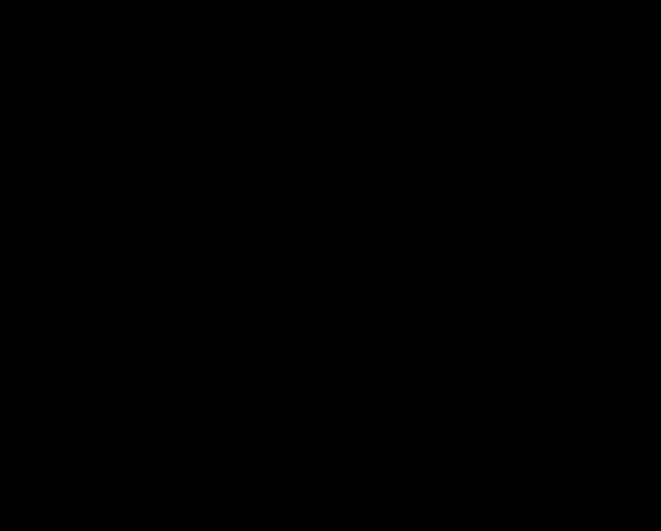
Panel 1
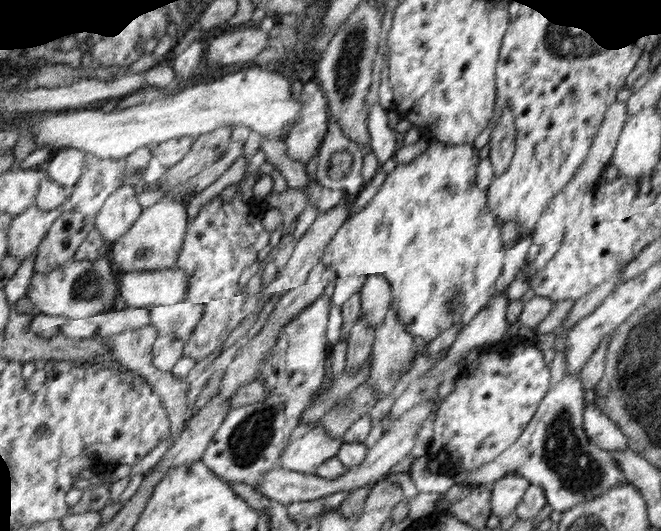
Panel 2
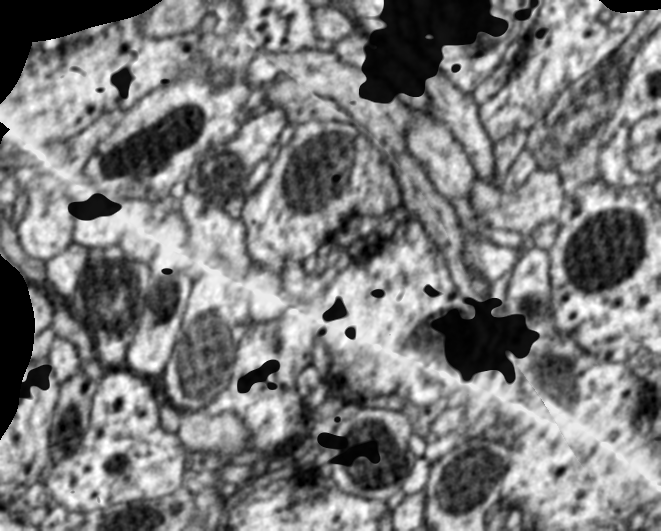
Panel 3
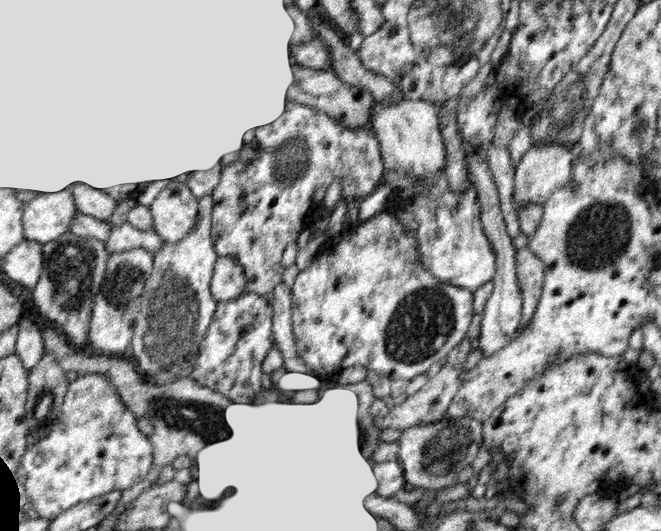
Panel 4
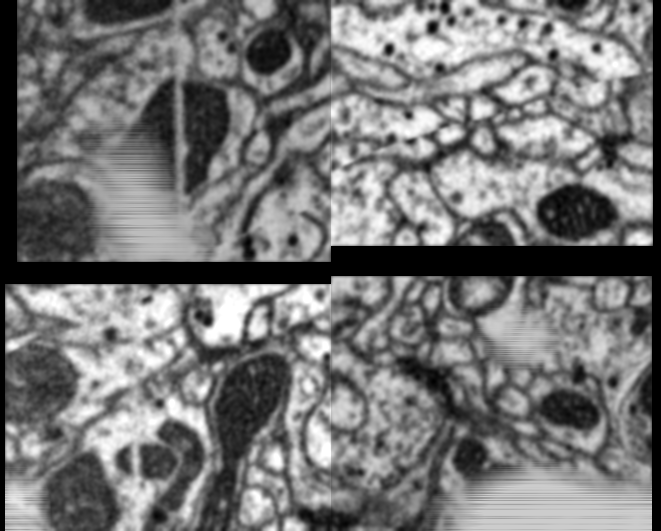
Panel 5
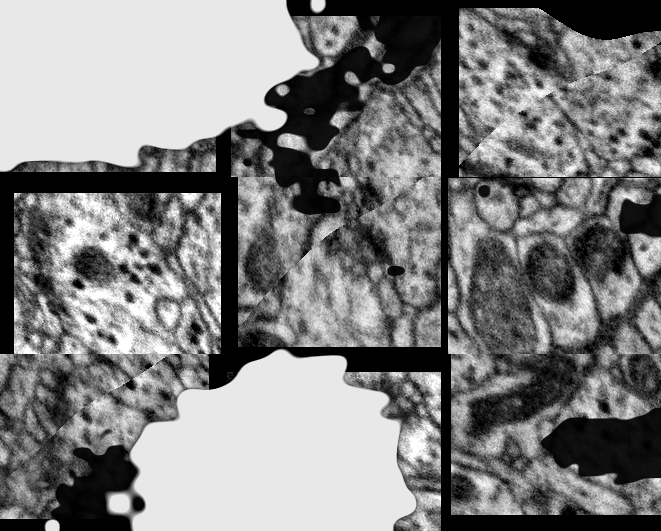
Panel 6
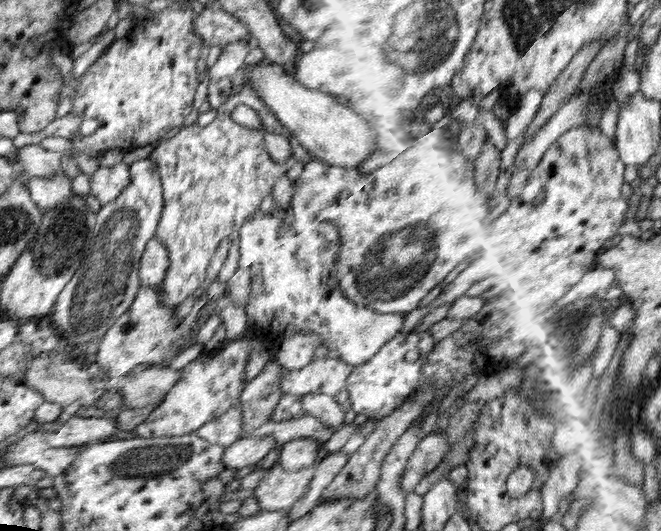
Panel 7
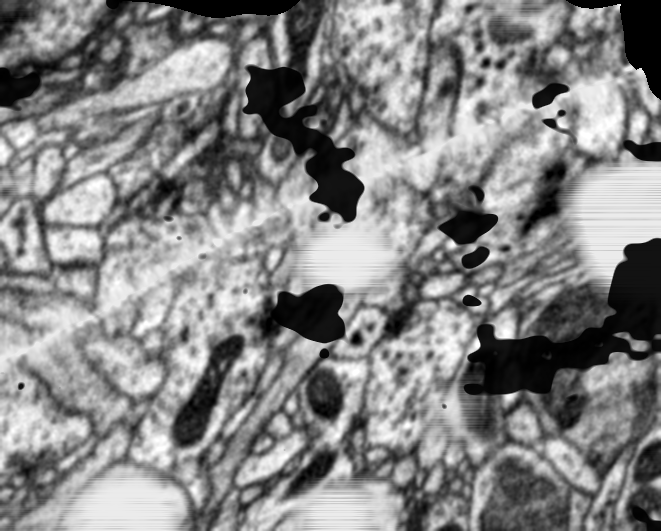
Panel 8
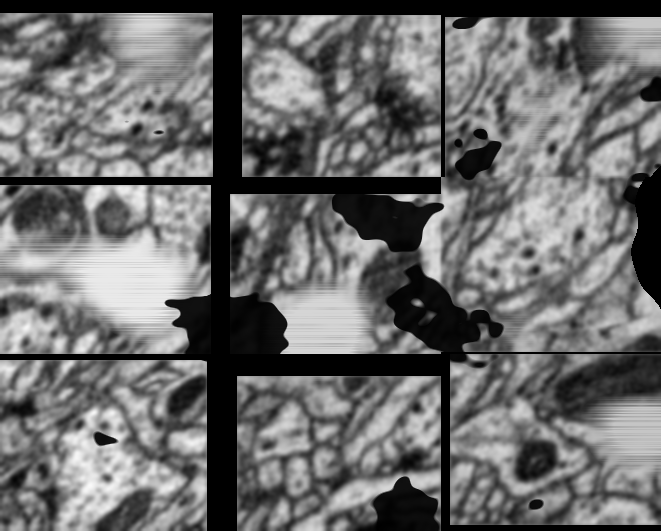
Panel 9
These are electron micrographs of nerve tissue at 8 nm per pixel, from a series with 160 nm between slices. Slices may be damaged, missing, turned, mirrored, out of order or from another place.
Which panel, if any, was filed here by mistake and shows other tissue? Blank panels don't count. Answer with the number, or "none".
5

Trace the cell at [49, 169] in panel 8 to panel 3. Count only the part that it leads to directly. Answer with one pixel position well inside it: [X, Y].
[213, 233]

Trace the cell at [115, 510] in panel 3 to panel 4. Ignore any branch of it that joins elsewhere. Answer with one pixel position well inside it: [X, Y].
[160, 502]

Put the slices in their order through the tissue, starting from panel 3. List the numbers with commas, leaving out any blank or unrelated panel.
3, 4, 6, 7, 9, 2, 8

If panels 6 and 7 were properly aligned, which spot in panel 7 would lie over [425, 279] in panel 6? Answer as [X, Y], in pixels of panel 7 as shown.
[183, 267]

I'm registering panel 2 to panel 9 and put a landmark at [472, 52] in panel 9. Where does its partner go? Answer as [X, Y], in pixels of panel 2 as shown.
[486, 54]

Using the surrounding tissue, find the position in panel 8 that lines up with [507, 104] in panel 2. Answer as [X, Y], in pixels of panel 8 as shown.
[442, 85]

